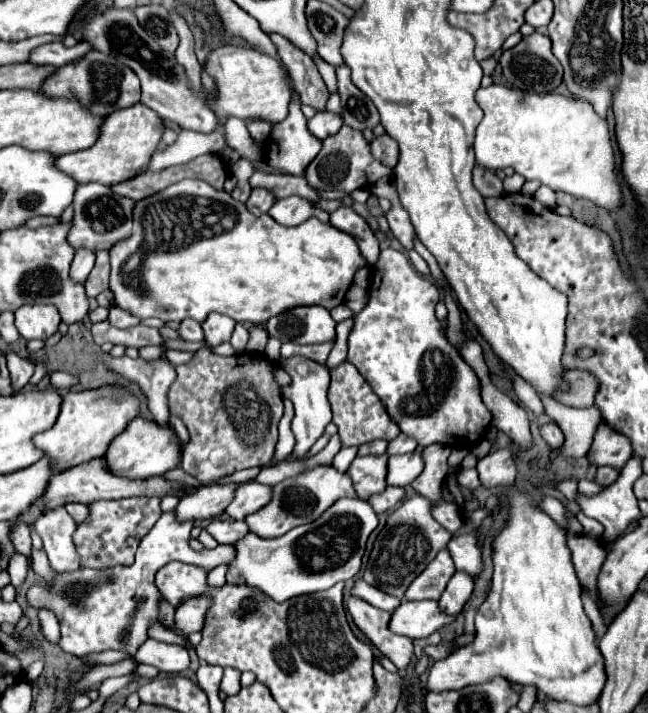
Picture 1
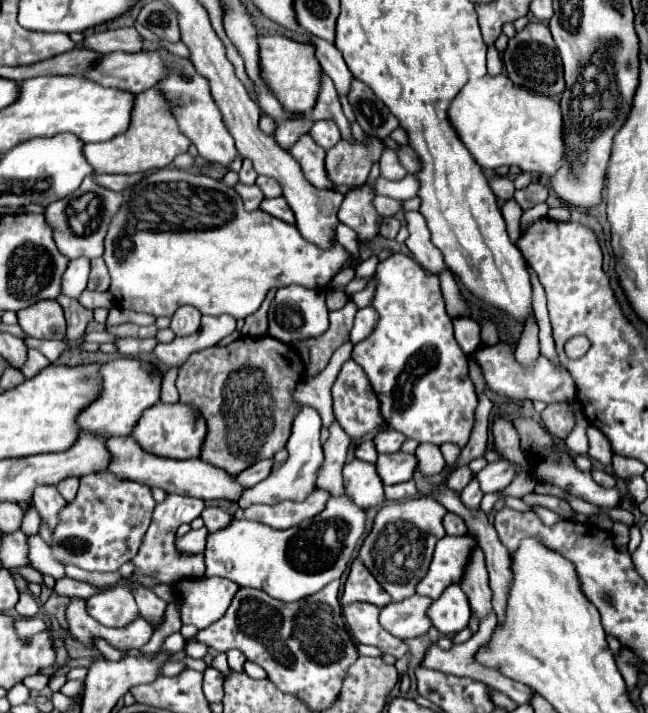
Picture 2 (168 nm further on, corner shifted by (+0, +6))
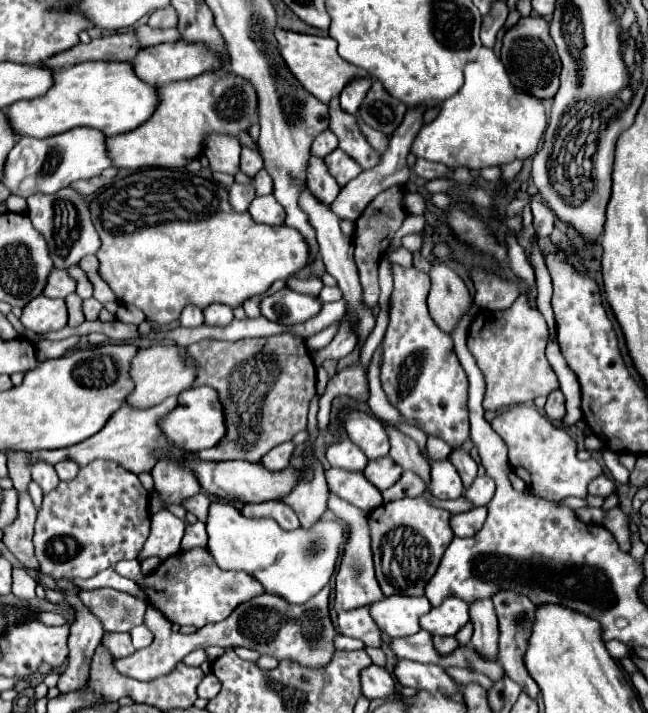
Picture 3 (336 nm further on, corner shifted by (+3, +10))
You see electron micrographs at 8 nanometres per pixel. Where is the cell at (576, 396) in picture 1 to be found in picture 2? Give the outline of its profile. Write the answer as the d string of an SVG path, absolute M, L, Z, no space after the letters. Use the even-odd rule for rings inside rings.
M499 343L499 345L491 345L491 347L479 347L479 351L475 353L475 361L483 369L483 377L487 381L487 387L501 397L509 397L513 401L539 399L545 403L569 403L569 401L577 399L577 389L575 389L575 381L573 381L571 373L567 369L563 369L561 365L555 365L551 359L547 359L543 355L539 357L535 367L523 369L515 361L513 349L505 343Z

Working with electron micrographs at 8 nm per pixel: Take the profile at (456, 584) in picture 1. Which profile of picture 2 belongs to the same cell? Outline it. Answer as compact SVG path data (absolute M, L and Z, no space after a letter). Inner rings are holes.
M449 585L445 593L437 601L433 601L427 615L441 633L453 635L467 627L469 617L471 617L471 607L461 587Z

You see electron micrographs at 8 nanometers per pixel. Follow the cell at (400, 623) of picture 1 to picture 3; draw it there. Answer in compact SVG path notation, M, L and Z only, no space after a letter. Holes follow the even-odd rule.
M392 595L370 605L370 615L388 637L408 637L420 631L418 619L432 609L426 597Z

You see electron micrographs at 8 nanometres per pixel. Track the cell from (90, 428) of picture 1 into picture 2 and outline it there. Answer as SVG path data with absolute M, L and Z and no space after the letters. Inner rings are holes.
M117 359L117 361L109 361L101 365L99 377L101 377L99 397L91 401L79 413L75 423L79 425L81 433L85 435L91 433L91 435L101 435L105 439L125 437L133 431L141 413L159 401L161 373L139 359Z

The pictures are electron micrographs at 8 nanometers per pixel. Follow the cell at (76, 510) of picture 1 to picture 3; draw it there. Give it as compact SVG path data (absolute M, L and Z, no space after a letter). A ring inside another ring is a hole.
M60 461L54 465L56 467L56 473L62 481L68 481L68 479L74 479L80 471L80 467L74 463L74 461Z

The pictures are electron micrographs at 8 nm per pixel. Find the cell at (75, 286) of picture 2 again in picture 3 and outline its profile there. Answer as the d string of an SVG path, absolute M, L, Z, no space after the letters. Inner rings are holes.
M54 269L46 281L46 287L44 287L44 295L46 297L66 297L70 295L72 291L76 289L76 283L74 279L70 279L68 271L58 271Z

